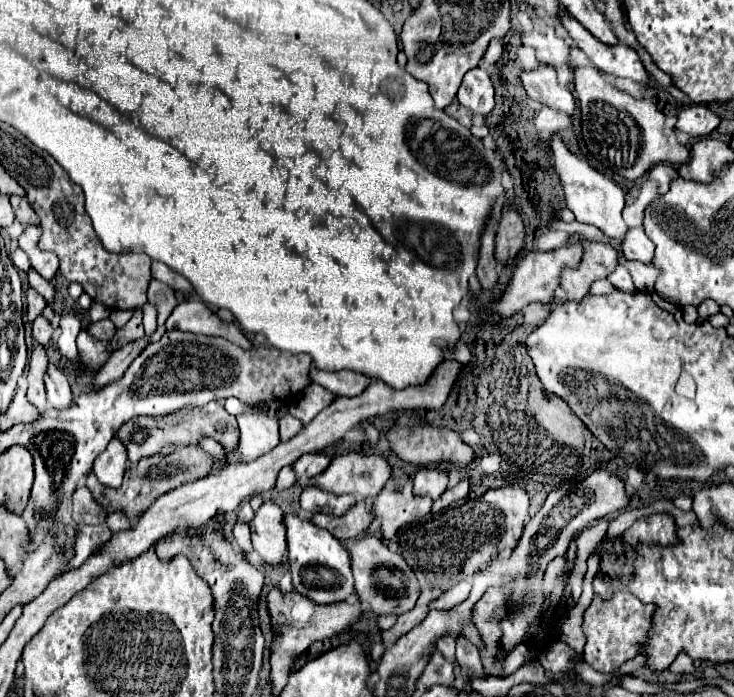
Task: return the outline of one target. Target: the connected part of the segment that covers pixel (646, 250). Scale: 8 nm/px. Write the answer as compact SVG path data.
M630 228L626 232L624 242L622 242L622 254L626 260L638 260L638 262L650 264L652 252L654 252L654 244L646 236L644 228Z

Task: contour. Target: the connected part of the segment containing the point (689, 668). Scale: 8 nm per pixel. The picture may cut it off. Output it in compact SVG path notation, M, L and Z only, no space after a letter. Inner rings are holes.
M683 652L676 657L676 660L671 664L669 670L674 673L696 676L696 668L693 664L693 660Z

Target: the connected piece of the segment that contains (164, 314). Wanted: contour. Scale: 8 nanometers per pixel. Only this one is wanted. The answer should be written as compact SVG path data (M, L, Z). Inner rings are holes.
M152 280L148 288L148 300L158 306L158 322L166 322L172 310L178 306L176 292L158 280Z

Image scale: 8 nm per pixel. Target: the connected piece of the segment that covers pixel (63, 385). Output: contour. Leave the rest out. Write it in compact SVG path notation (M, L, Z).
M48 362L46 374L44 374L44 384L46 384L48 402L54 408L68 408L68 404L72 404L70 384L68 384L66 376L52 362Z

